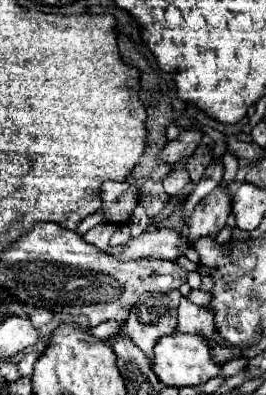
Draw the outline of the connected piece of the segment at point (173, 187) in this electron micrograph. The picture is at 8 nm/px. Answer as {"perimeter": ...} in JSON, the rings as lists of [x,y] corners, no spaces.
{"perimeter":[[[182,169],[182,171],[170,171],[168,177],[164,179],[164,191],[166,191],[170,197],[174,197],[174,195],[178,195],[188,183],[190,183],[190,175],[188,175],[186,169]]]}

